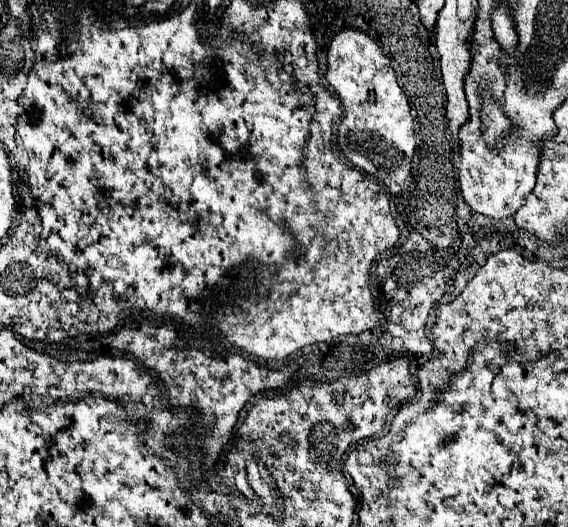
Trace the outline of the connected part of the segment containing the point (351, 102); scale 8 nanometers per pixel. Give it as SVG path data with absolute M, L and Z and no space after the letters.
M345 29L337 33L329 45L325 79L345 107L345 117L337 127L337 147L341 155L345 155L355 169L375 177L397 197L401 185L411 175L417 137L407 95L397 83L391 61L369 35L357 29Z

